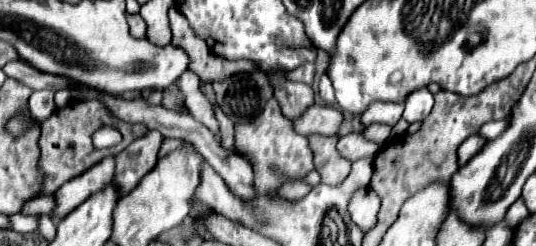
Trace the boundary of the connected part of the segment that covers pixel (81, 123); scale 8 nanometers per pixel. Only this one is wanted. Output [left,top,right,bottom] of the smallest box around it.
[39,101,147,195]

